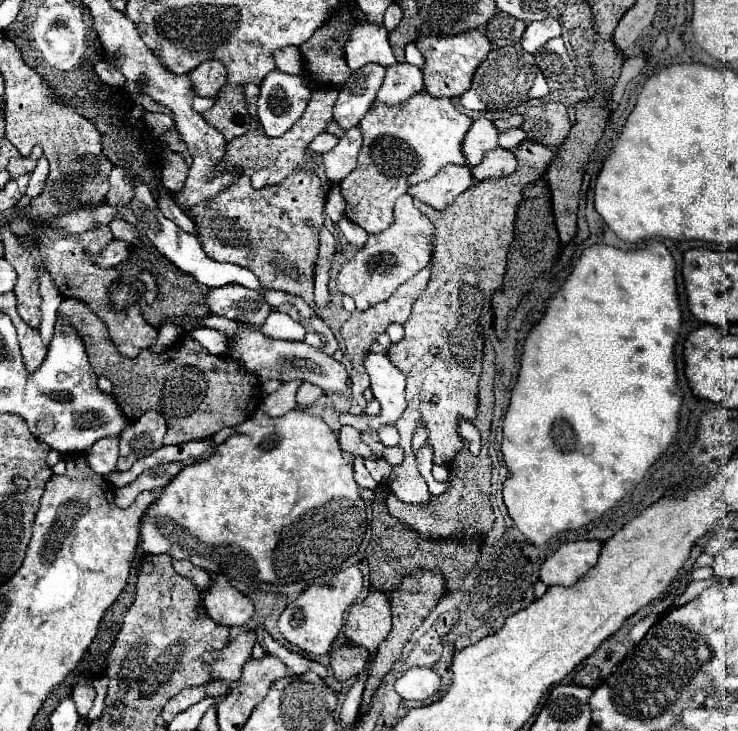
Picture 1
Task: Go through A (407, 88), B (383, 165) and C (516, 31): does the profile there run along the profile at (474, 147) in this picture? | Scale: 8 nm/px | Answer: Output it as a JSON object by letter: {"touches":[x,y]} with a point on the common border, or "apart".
{"A":"apart","B":{"touches":[463,140]},"C":"apart"}

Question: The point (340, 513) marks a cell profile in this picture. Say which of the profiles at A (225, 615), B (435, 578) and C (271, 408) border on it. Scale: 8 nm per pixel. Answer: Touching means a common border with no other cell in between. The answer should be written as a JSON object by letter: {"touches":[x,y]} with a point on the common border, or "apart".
{"A":{"touches":[223,574]},"B":"apart","C":{"touches":[276,416]}}

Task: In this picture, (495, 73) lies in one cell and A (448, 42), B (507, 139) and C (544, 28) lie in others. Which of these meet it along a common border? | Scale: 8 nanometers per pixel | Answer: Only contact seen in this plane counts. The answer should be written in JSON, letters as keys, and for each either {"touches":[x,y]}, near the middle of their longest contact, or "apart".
{"A":{"touches":[473,74]},"B":"apart","C":{"touches":[524,50]}}

